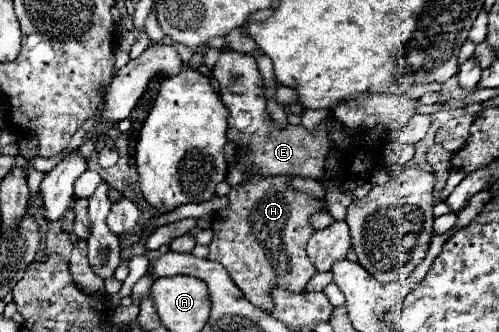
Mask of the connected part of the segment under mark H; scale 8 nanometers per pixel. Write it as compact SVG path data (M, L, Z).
M289 175L253 177L247 183L231 187L227 193L229 207L223 211L225 219L219 229L215 229L209 245L209 259L219 261L243 295L267 313L273 307L269 297L269 289L273 285L281 285L291 291L305 291L305 285L317 273L305 253L307 239L313 233L307 219L327 205L323 199L295 191L287 185L287 181Z

